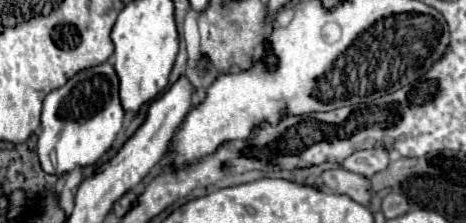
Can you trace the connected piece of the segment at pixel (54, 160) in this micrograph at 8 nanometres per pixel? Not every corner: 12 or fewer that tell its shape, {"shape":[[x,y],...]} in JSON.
{"shape":[[110,61],[44,99],[46,173],[94,165],[124,123]]}

